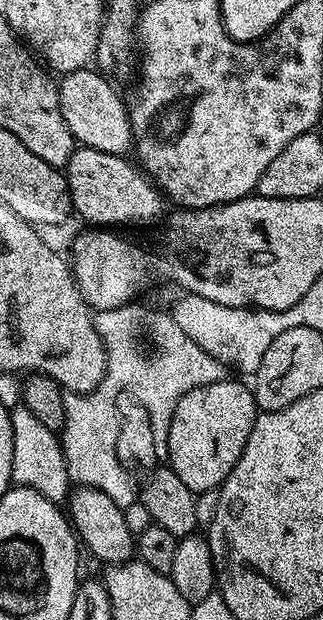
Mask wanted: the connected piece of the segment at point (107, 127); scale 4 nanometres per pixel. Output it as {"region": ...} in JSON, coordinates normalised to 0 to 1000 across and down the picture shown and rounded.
{"region":[[[282,108],[201,118],[183,131],[183,173],[223,221],[251,235],[384,252],[412,237],[399,173],[325,121]]]}

